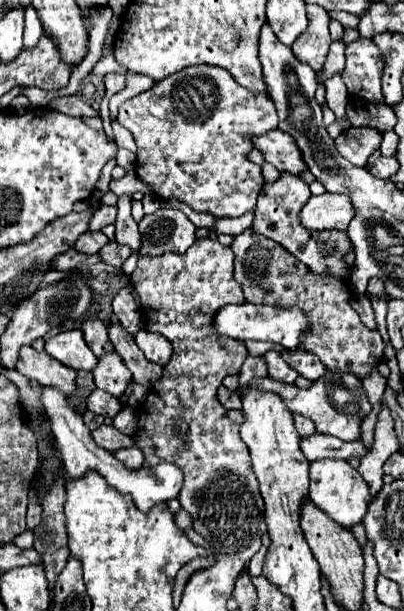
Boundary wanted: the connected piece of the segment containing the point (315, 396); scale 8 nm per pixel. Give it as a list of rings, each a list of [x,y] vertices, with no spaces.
[[[326,370],[316,382],[312,382],[310,388],[300,390],[292,384],[284,384],[284,382],[276,382],[272,378],[258,378],[252,382],[254,386],[258,386],[260,390],[270,390],[282,396],[282,400],[286,402],[288,410],[294,414],[302,414],[306,418],[310,418],[316,424],[316,430],[322,434],[330,434],[330,436],[338,436],[346,442],[352,442],[356,438],[360,438],[360,426],[362,420],[368,416],[368,396],[362,388],[362,380],[356,378],[356,374],[352,372],[334,372],[334,370]]]

